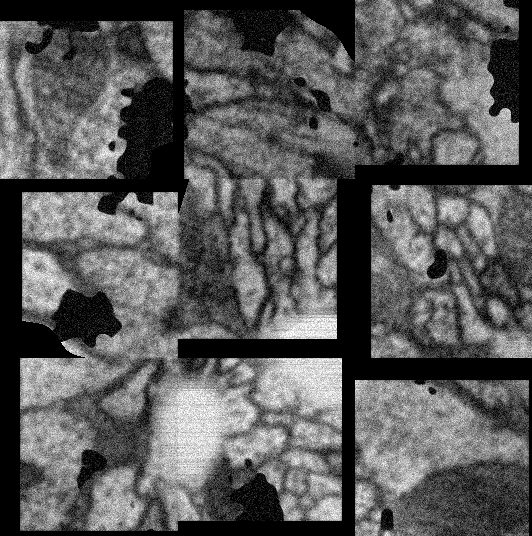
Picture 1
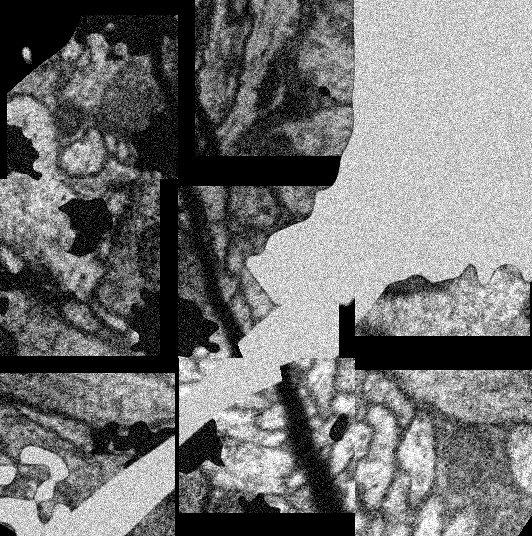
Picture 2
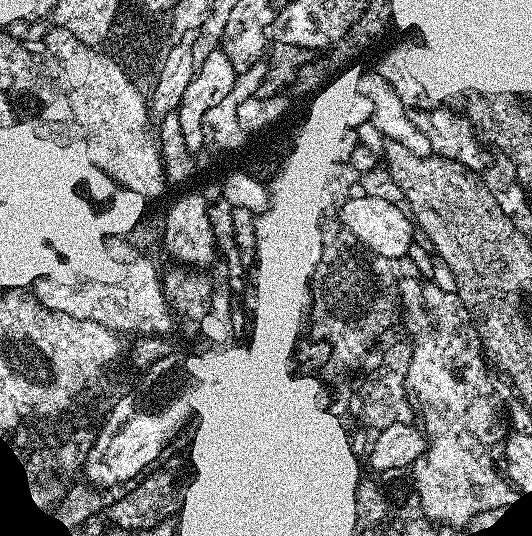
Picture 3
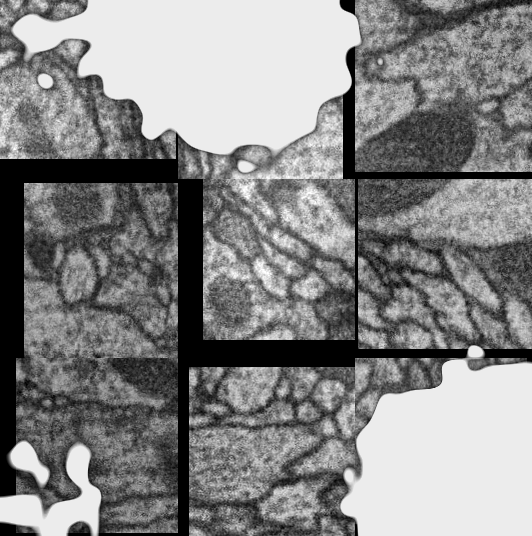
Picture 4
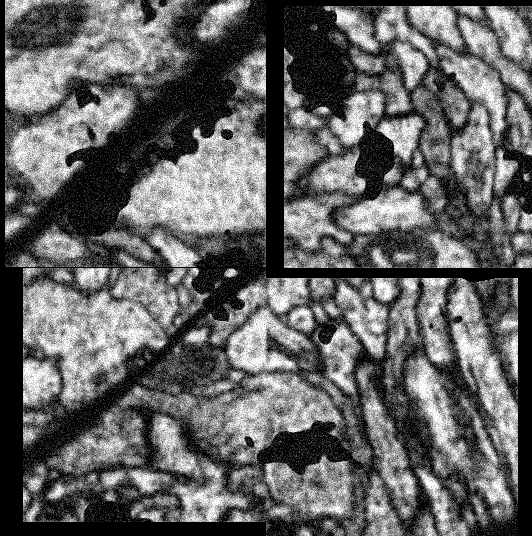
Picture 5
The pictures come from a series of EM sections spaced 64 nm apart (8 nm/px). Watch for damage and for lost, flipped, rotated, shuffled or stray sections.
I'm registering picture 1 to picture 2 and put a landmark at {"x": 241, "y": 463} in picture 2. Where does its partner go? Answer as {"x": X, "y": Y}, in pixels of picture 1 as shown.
{"x": 287, "y": 390}

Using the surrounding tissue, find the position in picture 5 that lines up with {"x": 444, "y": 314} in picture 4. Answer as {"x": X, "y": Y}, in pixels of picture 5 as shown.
{"x": 439, "y": 38}

